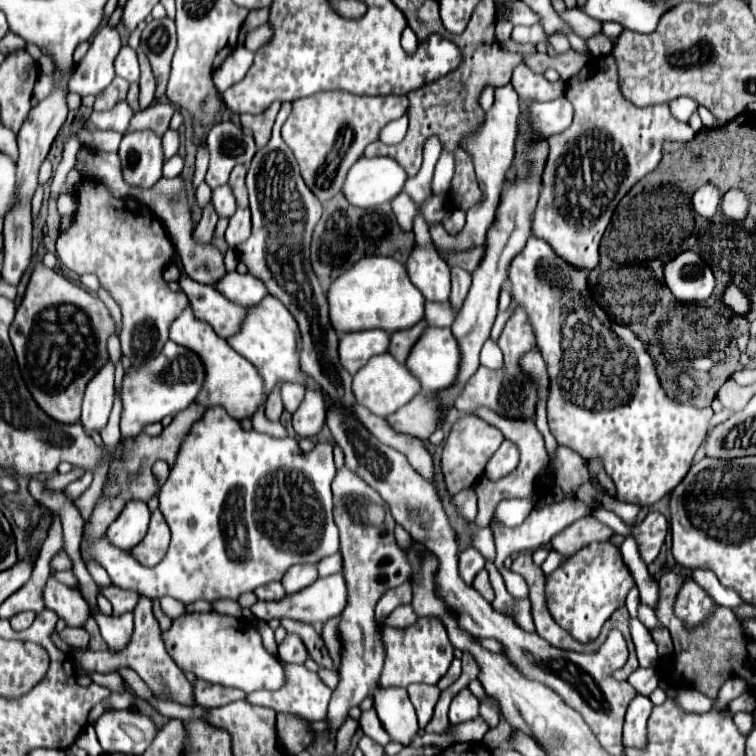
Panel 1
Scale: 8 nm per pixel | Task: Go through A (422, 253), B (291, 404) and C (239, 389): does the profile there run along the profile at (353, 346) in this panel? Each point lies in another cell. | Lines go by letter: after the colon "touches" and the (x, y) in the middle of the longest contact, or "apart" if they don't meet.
A: apart
B: apart
C: apart

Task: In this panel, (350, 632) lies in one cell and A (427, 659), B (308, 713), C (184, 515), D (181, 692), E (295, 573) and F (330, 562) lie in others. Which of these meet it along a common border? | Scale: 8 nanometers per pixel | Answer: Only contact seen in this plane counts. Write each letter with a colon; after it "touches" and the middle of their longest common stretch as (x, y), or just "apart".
A: touches (384, 656)
B: touches (328, 704)
C: touches (332, 510)
D: apart
E: apart
F: touches (342, 559)

